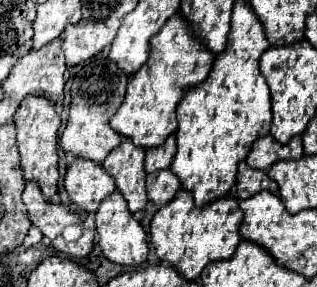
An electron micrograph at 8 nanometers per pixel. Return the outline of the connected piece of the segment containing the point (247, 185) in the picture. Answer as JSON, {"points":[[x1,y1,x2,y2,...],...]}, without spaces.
{"points":[[245,161,239,163,237,185,235,185,239,199,247,199,263,189,269,189,269,185,271,185,271,179,267,177,267,171,255,171]]}

